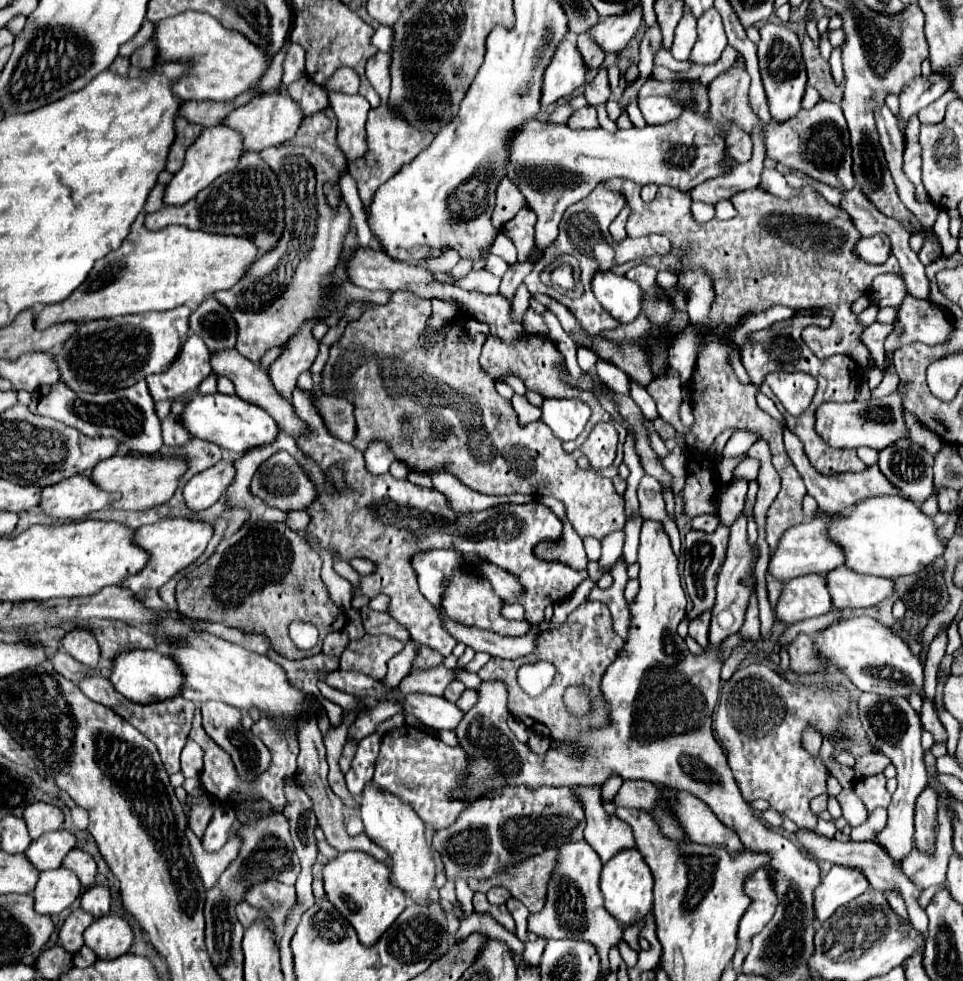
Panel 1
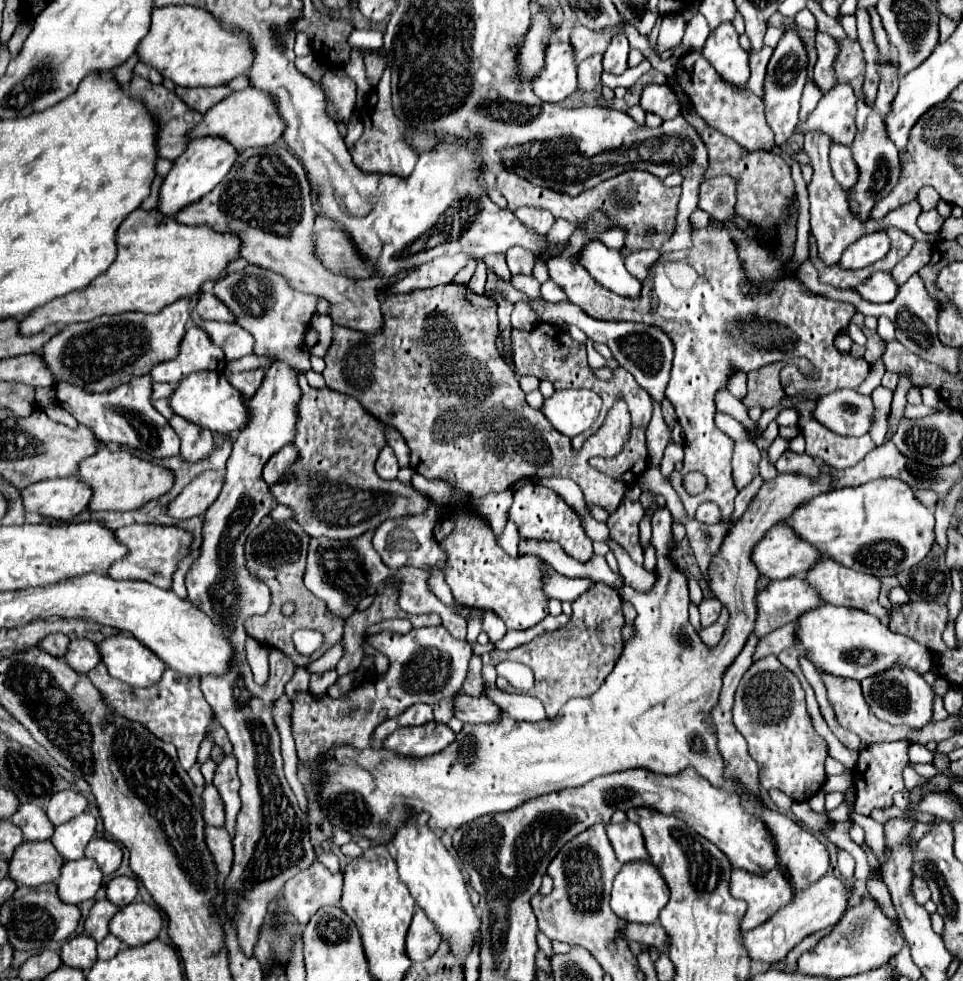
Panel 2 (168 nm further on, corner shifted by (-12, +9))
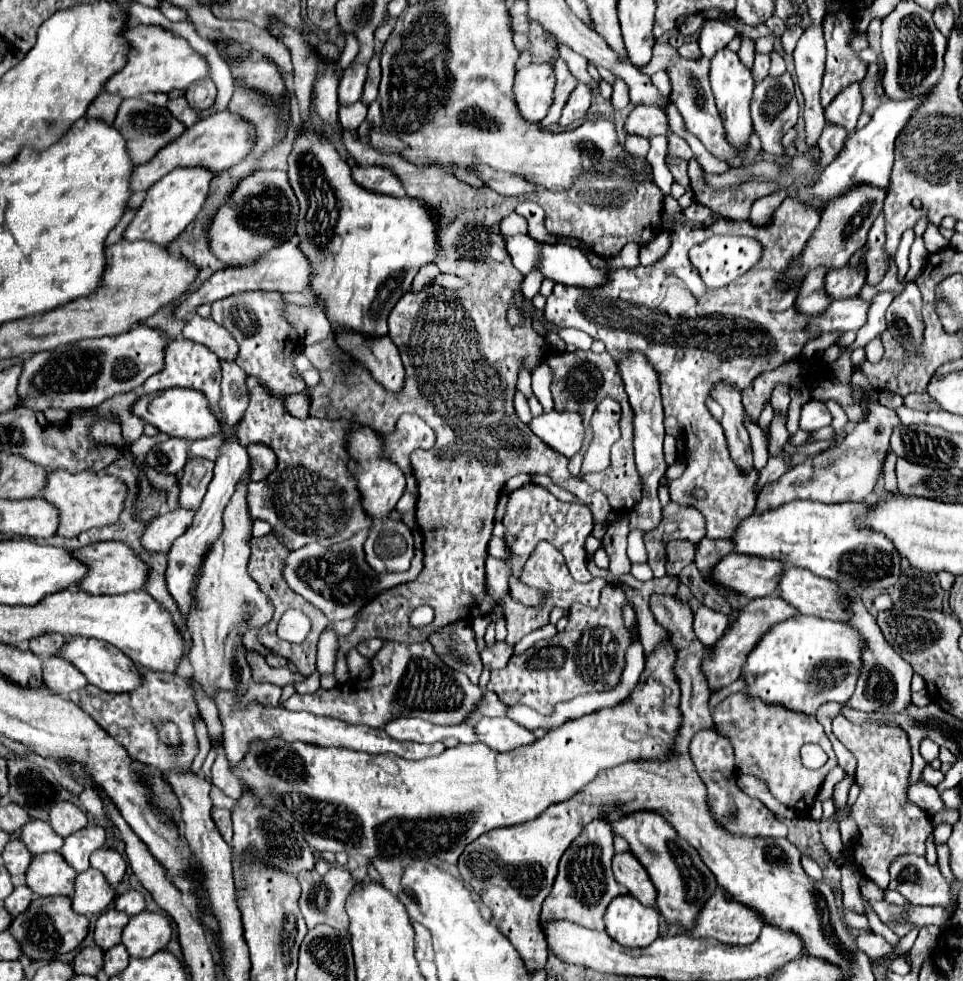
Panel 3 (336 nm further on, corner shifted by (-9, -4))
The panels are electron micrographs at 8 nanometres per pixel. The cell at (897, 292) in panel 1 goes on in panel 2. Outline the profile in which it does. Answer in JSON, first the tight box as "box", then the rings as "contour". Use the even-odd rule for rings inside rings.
{"box":[854,273,898,303],"contour":[[[872,273],[868,281],[862,281],[854,289],[862,299],[870,303],[886,303],[892,301],[898,293],[898,285],[894,283],[890,273]]]}

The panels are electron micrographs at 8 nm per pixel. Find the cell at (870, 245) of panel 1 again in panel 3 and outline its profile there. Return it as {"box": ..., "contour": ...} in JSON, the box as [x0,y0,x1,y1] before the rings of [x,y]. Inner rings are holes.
{"box":[825,262,867,300],"contour":[[[859,262],[857,266],[843,266],[837,270],[831,270],[825,278],[825,290],[833,300],[841,300],[841,298],[851,298],[857,296],[861,286],[865,284],[867,278],[867,268],[865,262]]]}

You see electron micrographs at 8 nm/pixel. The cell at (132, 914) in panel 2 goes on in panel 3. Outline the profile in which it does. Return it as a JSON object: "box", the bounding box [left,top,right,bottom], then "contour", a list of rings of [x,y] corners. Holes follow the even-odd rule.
{"box":[121,912,171,958],"contour":[[[139,912],[121,934],[121,944],[133,958],[149,958],[163,950],[171,938],[171,924],[163,914]]]}

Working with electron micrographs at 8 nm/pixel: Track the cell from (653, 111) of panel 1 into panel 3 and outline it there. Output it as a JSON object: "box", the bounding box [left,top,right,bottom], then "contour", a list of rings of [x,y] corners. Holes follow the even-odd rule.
{"box":[625,106,669,138],"contour":[[[635,106],[625,122],[627,134],[637,134],[643,138],[651,138],[657,134],[669,134],[667,116],[657,106]]]}

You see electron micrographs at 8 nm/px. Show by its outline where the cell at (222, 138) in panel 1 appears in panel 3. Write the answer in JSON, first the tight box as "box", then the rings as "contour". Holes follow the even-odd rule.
{"box":[123,166,213,246],"contour":[[[189,166],[189,168],[175,168],[161,180],[157,180],[149,190],[143,206],[137,210],[133,222],[125,230],[123,238],[131,240],[149,240],[159,246],[167,246],[173,242],[199,214],[207,192],[209,192],[209,182],[213,180],[213,172],[203,166]]]}

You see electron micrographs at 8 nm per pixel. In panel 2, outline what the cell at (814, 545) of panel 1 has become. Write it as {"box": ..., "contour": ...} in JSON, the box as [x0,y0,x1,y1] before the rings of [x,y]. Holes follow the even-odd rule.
{"box":[752,525,820,581],"contour":[[[786,525],[768,529],[768,533],[752,549],[752,563],[758,573],[770,581],[788,579],[794,575],[804,577],[804,573],[818,559],[820,553],[816,553],[816,549],[812,549],[806,541],[798,539]]]}

